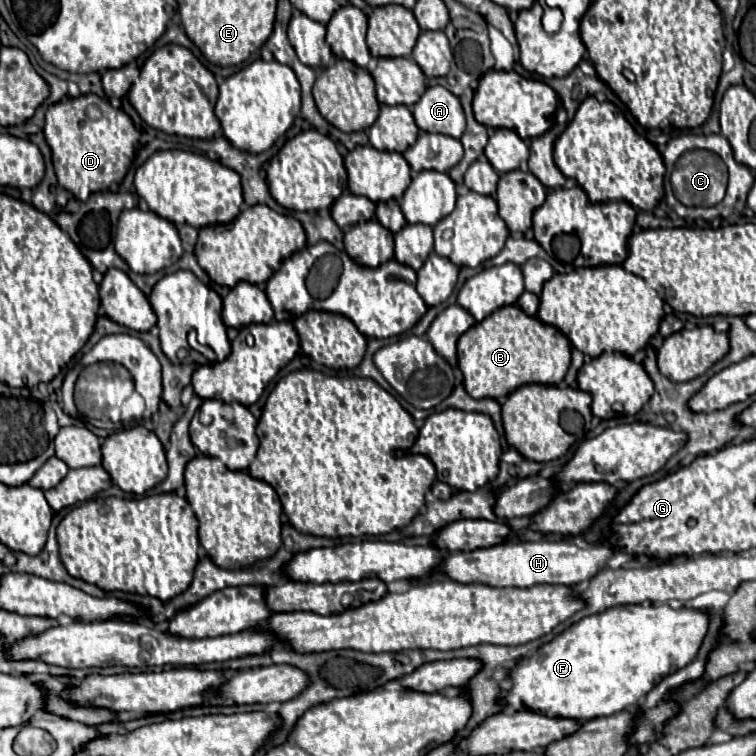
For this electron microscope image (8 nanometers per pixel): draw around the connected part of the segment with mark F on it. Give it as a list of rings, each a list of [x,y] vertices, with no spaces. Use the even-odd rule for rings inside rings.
[[[628,604],[616,606],[600,614],[592,614],[572,624],[568,630],[558,634],[552,642],[544,644],[528,662],[516,664],[510,670],[514,686],[504,694],[502,702],[508,706],[528,706],[534,712],[548,716],[564,716],[574,720],[592,720],[598,716],[612,716],[628,706],[640,704],[642,698],[666,676],[674,674],[676,668],[686,668],[706,638],[710,626],[710,614],[696,608],[670,608],[668,604]]]

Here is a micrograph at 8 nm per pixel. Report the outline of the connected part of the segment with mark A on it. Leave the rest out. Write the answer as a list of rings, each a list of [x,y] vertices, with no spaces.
[[[444,86],[426,88],[422,98],[412,106],[412,114],[418,128],[428,132],[440,132],[452,138],[460,138],[466,128],[458,96],[454,96]]]

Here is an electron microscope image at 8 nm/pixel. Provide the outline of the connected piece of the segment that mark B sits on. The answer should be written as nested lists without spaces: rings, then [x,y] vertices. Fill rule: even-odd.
[[[516,304],[502,306],[468,328],[458,340],[458,366],[472,398],[508,396],[522,384],[560,384],[570,366],[572,344],[558,328],[526,316]]]

